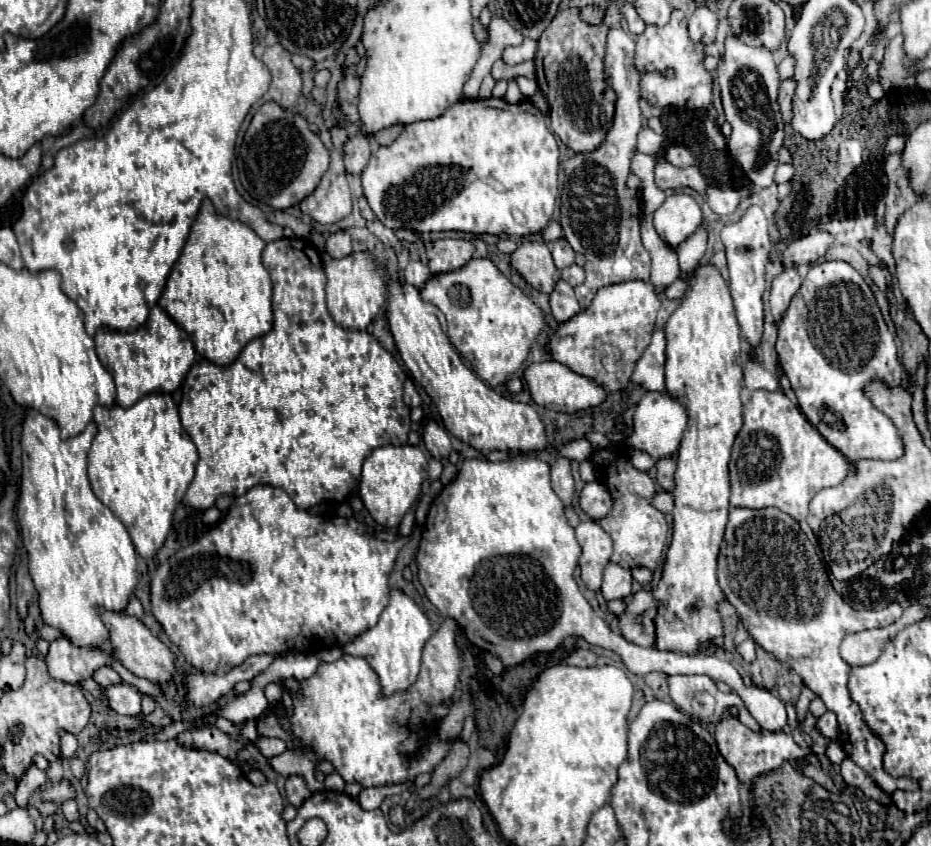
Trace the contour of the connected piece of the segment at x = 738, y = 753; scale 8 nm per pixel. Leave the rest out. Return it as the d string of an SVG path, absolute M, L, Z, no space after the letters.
M721 719L715 727L715 741L717 741L719 753L725 757L725 761L729 761L729 765L735 769L739 781L743 781L743 783L751 783L757 775L781 767L781 763L787 761L789 757L799 759L799 757L807 755L807 751L803 751L793 741L793 737L785 735L783 731L757 733L757 731L751 731L749 727L745 727L739 719Z

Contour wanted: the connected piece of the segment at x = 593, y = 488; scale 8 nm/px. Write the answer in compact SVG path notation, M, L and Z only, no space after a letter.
M593 481L593 483L585 483L581 495L579 495L579 507L583 509L583 513L595 521L603 519L609 511L611 511L611 497L609 491Z

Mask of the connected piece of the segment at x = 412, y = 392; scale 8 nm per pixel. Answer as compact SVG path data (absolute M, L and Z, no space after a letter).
M407 379L407 381L405 381L403 401L405 401L405 405L407 405L409 409L413 409L413 407L417 407L417 405L419 405L419 395L417 395L417 389L415 389L415 385L413 385L413 381L411 381L411 379Z

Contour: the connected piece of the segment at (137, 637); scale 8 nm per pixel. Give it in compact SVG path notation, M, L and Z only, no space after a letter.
M101 609L101 619L105 627L109 629L109 643L115 653L115 657L123 663L125 669L129 669L133 675L149 679L153 683L167 681L173 675L173 653L157 639L151 635L151 631L137 619L127 613L115 613Z

